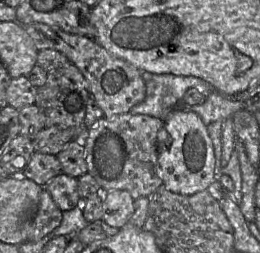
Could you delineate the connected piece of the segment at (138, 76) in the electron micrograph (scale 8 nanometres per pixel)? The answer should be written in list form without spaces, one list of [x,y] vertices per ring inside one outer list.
[[[31,23],[23,25],[38,51],[53,49],[64,54],[87,80],[91,96],[102,109],[104,118],[111,119],[131,111],[146,96],[142,72],[130,63],[110,54],[92,37],[67,33],[58,27]]]

